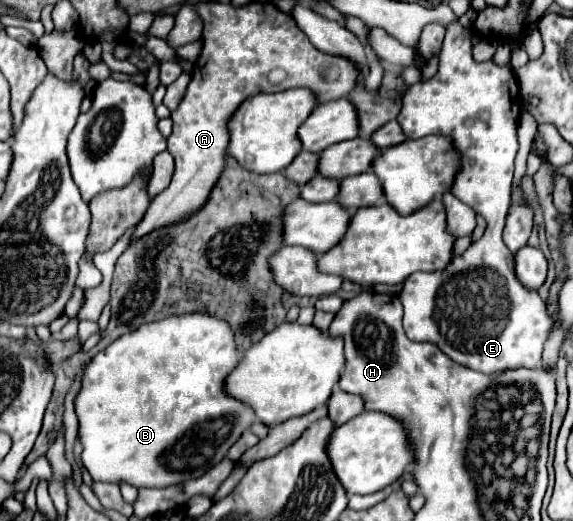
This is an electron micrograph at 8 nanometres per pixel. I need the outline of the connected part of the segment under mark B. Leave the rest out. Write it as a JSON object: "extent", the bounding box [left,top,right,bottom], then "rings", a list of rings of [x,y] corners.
{"extent":[75,315,255,489],"rings":[[[181,315],[181,317],[173,317],[173,319],[161,319],[161,321],[153,321],[147,323],[145,327],[139,327],[137,331],[123,335],[121,339],[113,341],[107,349],[99,351],[91,363],[85,367],[83,379],[81,379],[81,389],[75,395],[75,413],[79,419],[79,441],[81,441],[81,463],[83,467],[89,471],[89,475],[93,477],[93,481],[99,483],[129,483],[137,489],[143,487],[171,487],[171,485],[179,485],[183,481],[189,479],[197,479],[203,473],[207,473],[211,467],[215,467],[229,451],[229,447],[241,437],[243,431],[249,429],[249,425],[255,421],[253,411],[249,411],[247,405],[243,405],[237,399],[231,399],[229,395],[225,395],[223,391],[223,381],[225,375],[229,375],[229,371],[233,371],[233,367],[239,363],[239,353],[235,349],[235,341],[233,341],[233,333],[229,331],[229,325],[221,319],[213,319],[211,315]]]}

